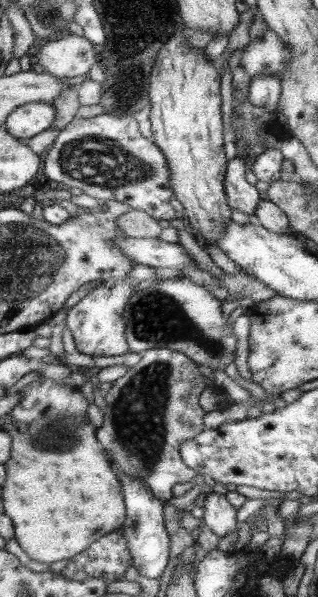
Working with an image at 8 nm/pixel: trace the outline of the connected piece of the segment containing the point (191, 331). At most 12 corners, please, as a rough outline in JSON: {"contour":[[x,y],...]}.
{"contour":[[190,278],[150,281],[124,311],[132,352],[172,348],[213,371],[237,337]]}

